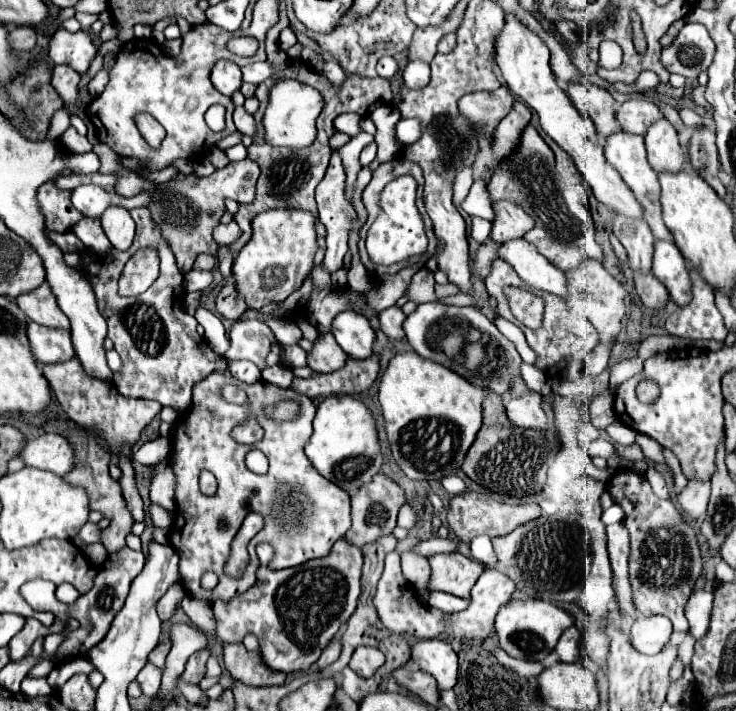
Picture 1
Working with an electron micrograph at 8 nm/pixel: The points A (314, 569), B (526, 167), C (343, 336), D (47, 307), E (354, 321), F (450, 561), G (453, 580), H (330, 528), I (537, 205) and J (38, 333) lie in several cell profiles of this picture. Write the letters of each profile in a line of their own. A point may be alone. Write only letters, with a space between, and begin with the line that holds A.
A
B I
C E
D
F G
H
J

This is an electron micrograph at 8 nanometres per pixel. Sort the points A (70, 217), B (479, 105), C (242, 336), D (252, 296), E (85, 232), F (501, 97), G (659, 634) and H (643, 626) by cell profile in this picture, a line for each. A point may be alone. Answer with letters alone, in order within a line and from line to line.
A
B F
C
D
E
G H

